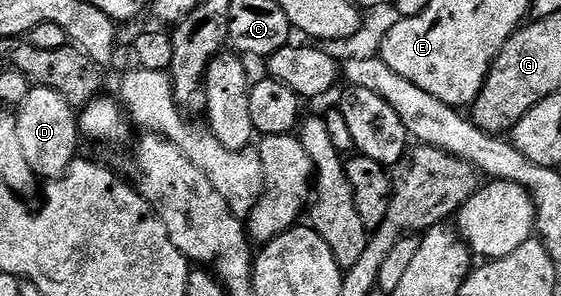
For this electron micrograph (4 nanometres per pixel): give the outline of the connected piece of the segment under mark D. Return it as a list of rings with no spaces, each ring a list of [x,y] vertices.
[[[32,86],[18,107],[16,119],[26,161],[36,170],[37,179],[55,180],[61,177],[72,159],[77,157],[76,145],[82,142],[77,111],[72,109],[72,105],[58,91]]]

